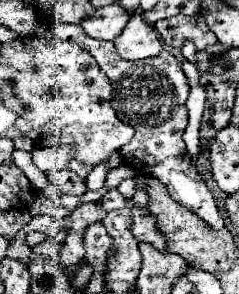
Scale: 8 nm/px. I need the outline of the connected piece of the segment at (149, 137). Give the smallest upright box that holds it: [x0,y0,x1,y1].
[35,22,223,230]

